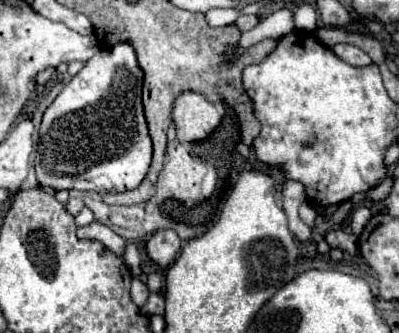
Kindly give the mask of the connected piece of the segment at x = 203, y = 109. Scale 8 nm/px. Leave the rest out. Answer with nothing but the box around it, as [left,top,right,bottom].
[172,91,220,143]

